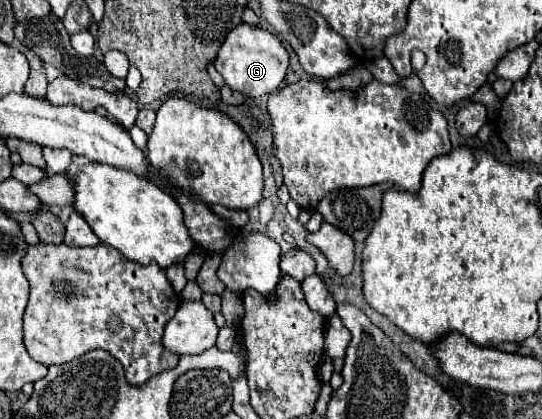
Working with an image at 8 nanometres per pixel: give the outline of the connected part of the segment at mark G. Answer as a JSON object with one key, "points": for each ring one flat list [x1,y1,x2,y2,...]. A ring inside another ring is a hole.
{"points":[[240,23,238,27,234,27,234,31,230,31,226,41,222,43,214,67,224,77,224,83,230,89,240,91,248,97,262,97,274,93,284,81,288,69,288,51,274,33,262,27]]}

